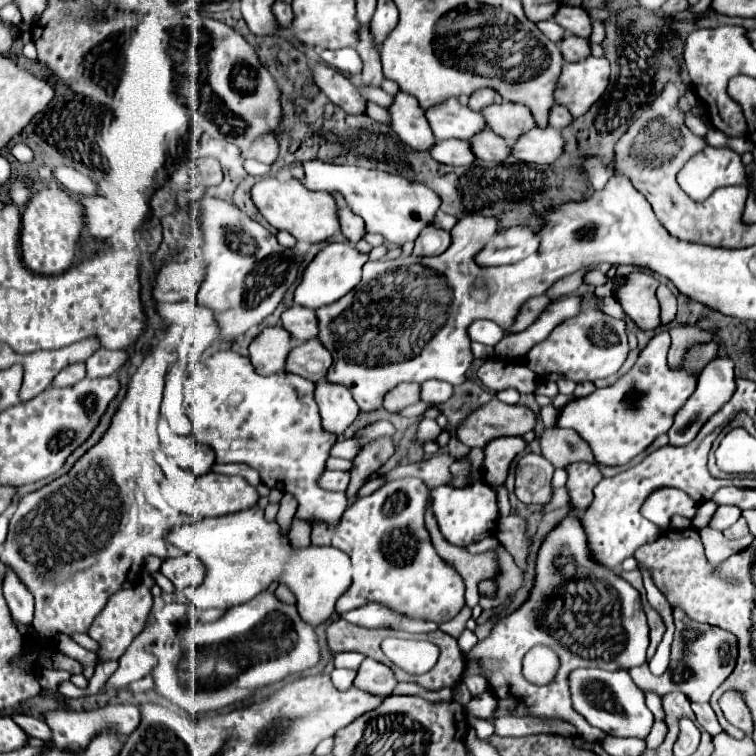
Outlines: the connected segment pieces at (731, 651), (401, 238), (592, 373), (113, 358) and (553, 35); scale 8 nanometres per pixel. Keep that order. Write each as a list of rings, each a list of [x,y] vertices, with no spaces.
[[[674,609],[674,643],[672,643],[672,655],[670,665],[664,671],[664,675],[656,677],[654,691],[668,693],[668,691],[682,691],[690,701],[694,703],[708,703],[712,693],[724,683],[724,679],[732,673],[736,665],[736,637],[732,633],[724,633],[722,628],[712,625],[700,625],[690,621],[680,609]]]
[[[306,161],[304,171],[306,171],[304,179],[306,189],[340,193],[346,199],[348,207],[364,219],[366,231],[382,235],[384,241],[392,245],[404,245],[408,241],[414,241],[424,227],[432,225],[432,219],[442,203],[440,195],[428,189],[424,183],[408,181],[402,175],[372,171],[354,165],[320,163],[320,161]]]
[[[594,293],[580,295],[580,313],[560,323],[548,339],[534,345],[524,361],[526,365],[542,379],[542,381],[556,381],[556,379],[570,379],[570,381],[596,381],[600,377],[614,375],[626,355],[628,355],[628,341],[626,341],[626,327],[622,319],[614,319],[606,315],[598,307],[598,297]]]
[[[98,349],[88,361],[86,369],[90,377],[110,377],[118,371],[118,367],[128,359],[124,351],[110,351],[110,349]]]
[[[548,19],[548,21],[538,21],[536,27],[538,27],[550,41],[556,41],[556,43],[558,43],[558,41],[564,37],[564,29],[558,27],[552,19]]]

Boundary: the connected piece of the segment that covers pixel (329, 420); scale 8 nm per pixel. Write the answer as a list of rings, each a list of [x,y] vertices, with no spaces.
[[[318,381],[316,403],[322,415],[322,427],[332,433],[342,433],[358,415],[358,405],[344,385]]]

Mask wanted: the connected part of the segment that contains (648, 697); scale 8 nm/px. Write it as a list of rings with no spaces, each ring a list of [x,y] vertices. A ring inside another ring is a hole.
[[[644,692],[647,707],[654,715],[656,721],[663,721],[665,713],[662,707],[661,698],[655,692]]]

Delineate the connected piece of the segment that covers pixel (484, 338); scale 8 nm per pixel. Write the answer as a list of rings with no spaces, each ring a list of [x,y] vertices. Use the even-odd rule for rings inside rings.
[[[474,321],[468,327],[468,337],[472,341],[478,341],[478,343],[494,347],[504,337],[504,329],[498,327],[496,323],[492,323],[492,321]]]

